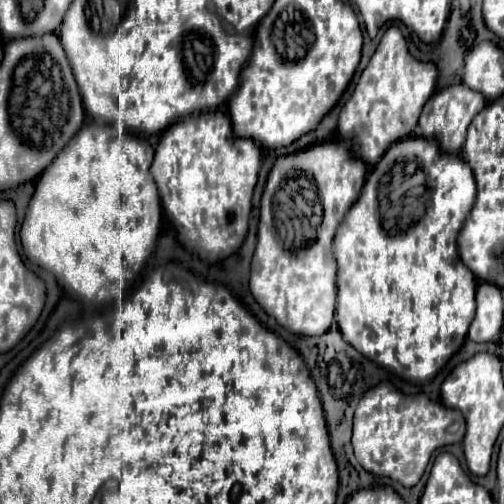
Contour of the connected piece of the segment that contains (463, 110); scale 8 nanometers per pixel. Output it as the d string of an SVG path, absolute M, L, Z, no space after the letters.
M451 85L445 87L441 91L437 91L427 105L423 107L423 113L419 117L419 127L417 127L417 135L423 139L433 139L437 141L437 145L441 147L441 151L445 153L459 153L463 143L465 143L465 131L469 127L469 123L473 121L473 117L477 115L477 111L481 111L485 107L485 97L469 87L461 85Z

